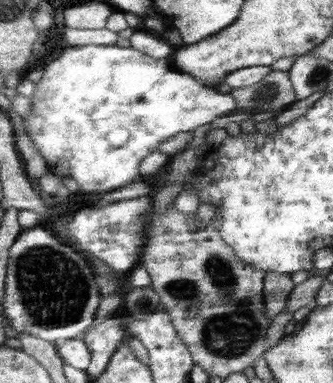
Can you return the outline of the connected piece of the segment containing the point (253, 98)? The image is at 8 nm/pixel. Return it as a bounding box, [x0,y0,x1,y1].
[232,71,297,116]

